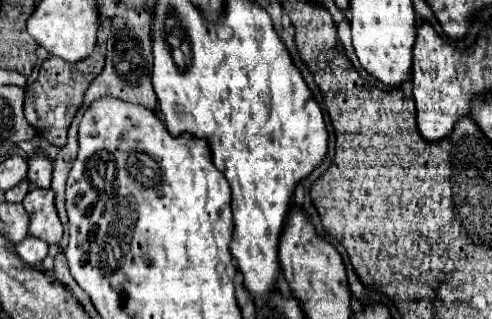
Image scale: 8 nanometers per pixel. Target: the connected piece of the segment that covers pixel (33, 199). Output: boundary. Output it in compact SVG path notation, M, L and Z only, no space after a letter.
M32 188L22 204L30 216L28 234L44 240L46 244L58 244L62 240L62 224L54 208L54 192Z

